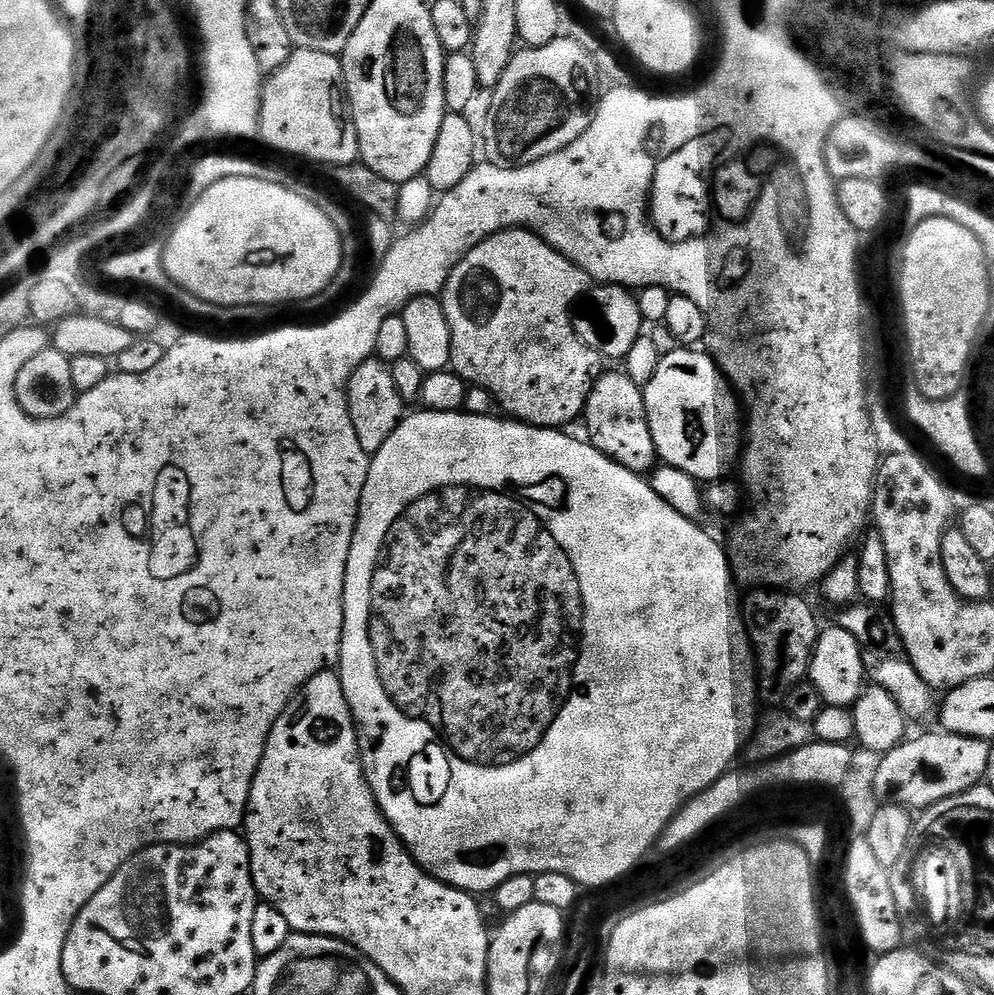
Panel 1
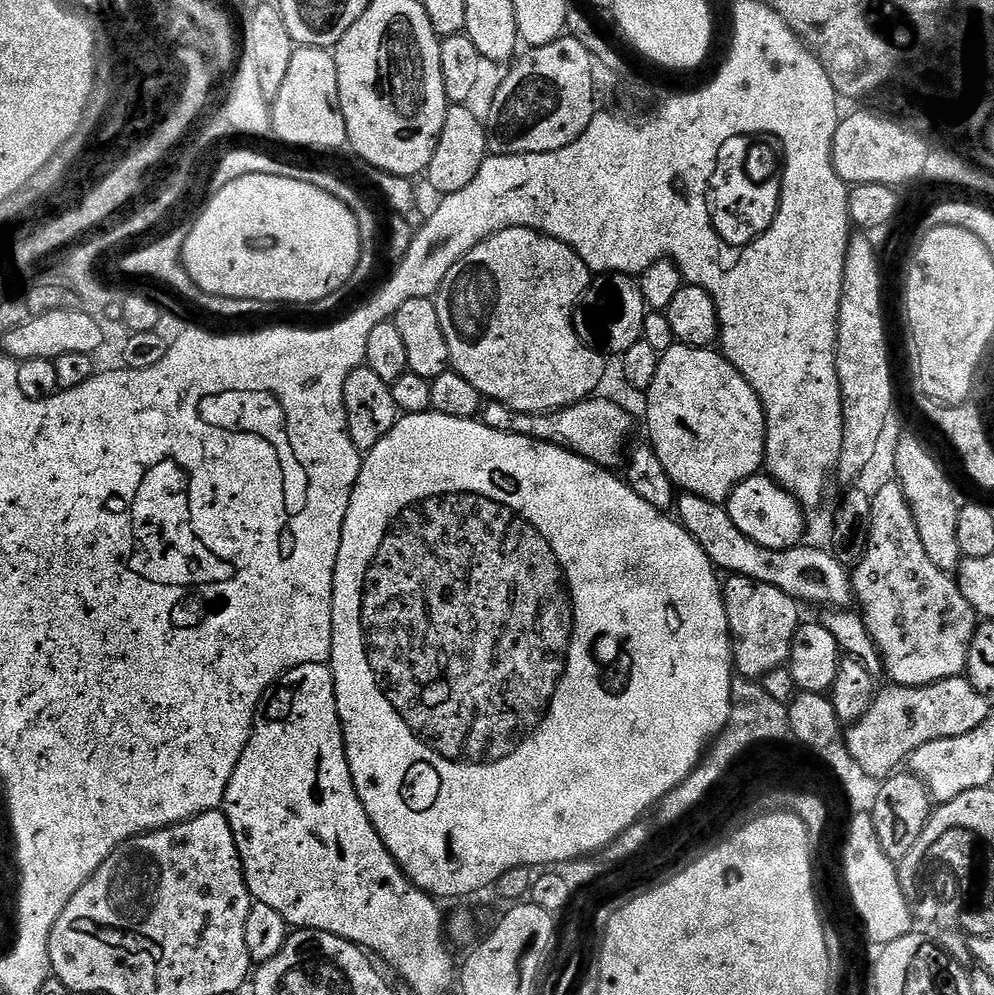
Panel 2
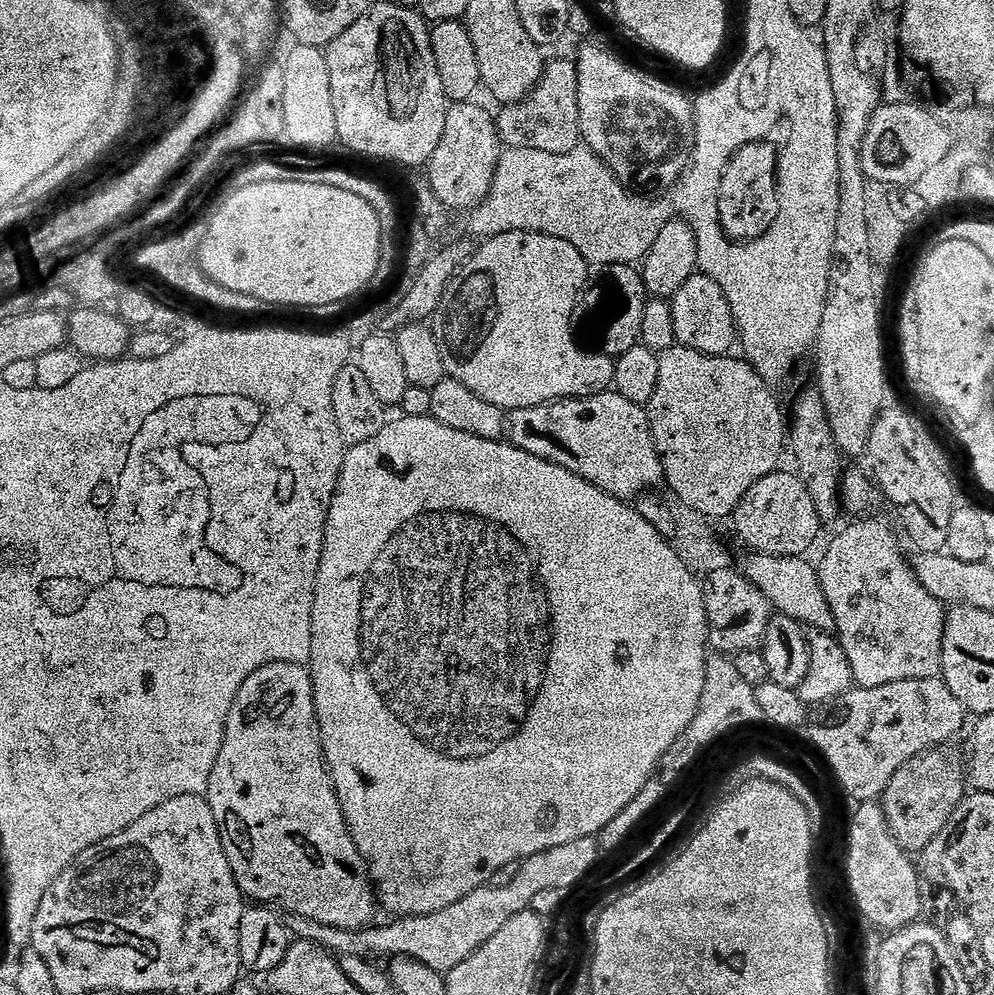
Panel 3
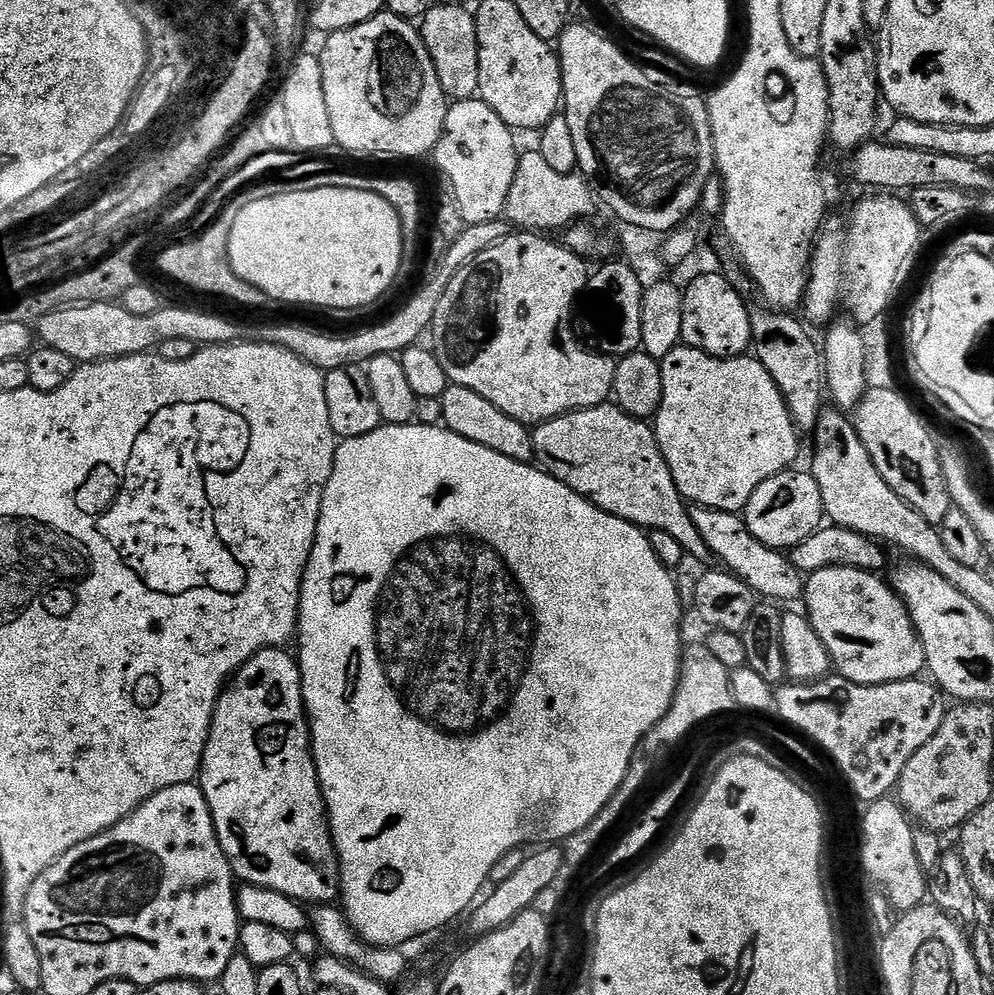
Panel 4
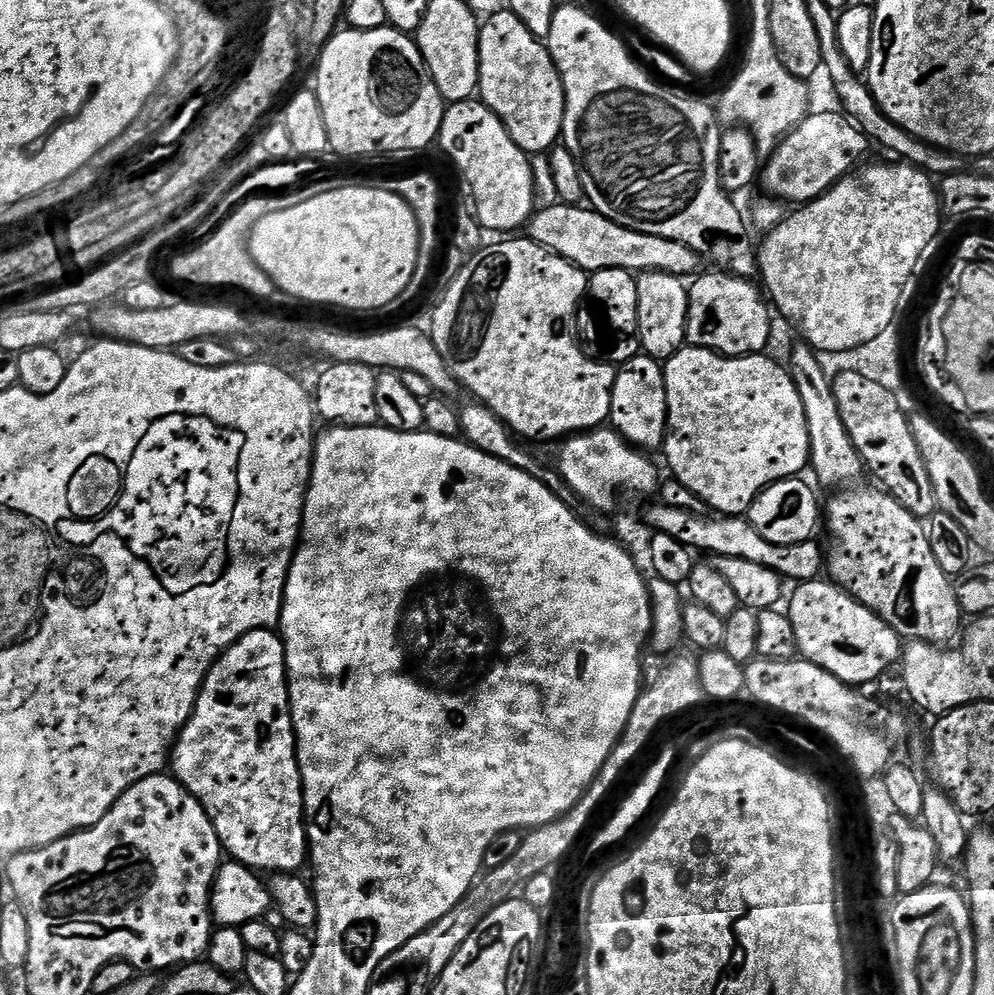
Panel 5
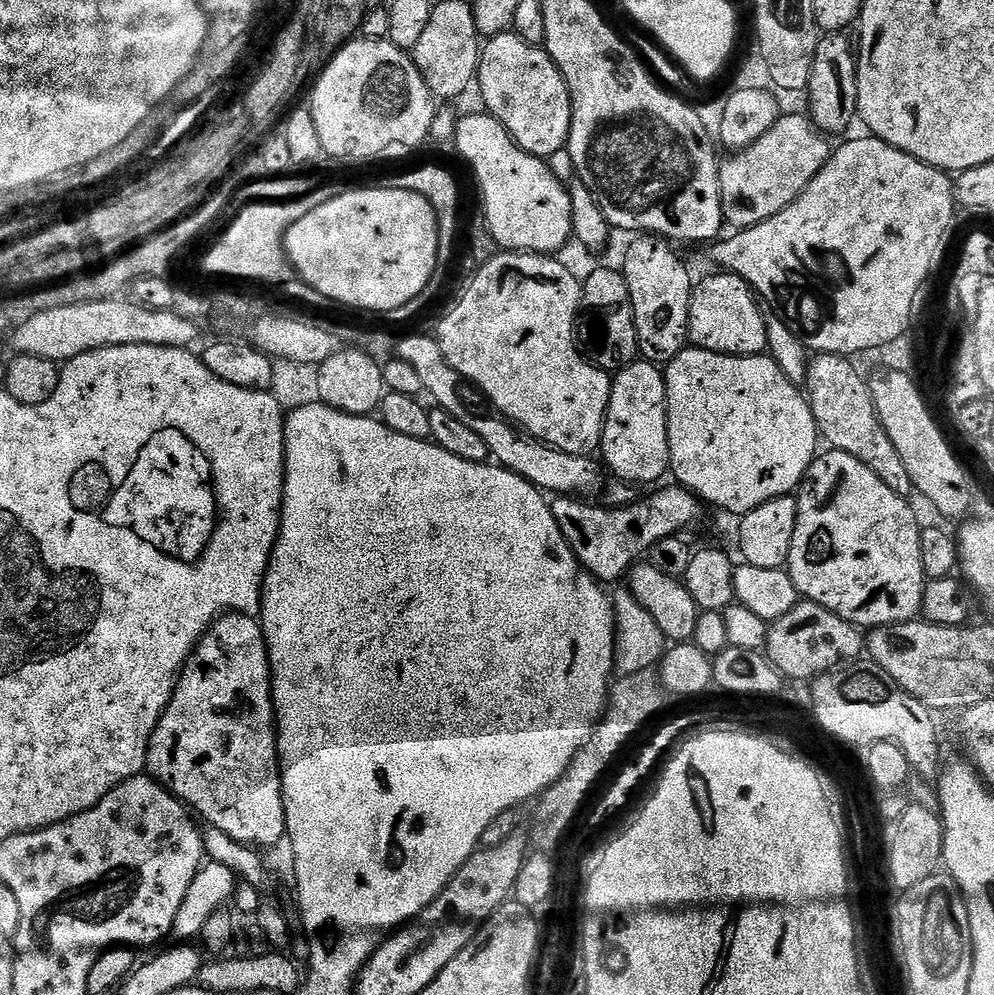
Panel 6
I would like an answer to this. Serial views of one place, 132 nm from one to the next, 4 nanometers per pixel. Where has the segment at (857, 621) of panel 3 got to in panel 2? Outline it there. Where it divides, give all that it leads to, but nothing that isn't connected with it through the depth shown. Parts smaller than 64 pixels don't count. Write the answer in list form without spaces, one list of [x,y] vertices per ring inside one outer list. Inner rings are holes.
[[[888,483],[872,498],[872,521],[866,541],[868,548],[859,557],[861,560],[857,562],[856,569],[851,569],[850,575],[858,612],[863,616],[866,630],[880,654],[887,679],[892,679],[889,681],[893,685],[902,688],[924,688],[928,684],[937,684],[939,680],[964,676],[968,651],[978,627],[977,614],[970,602],[966,602],[955,579],[930,562],[922,546],[922,538],[918,538],[918,526],[914,526],[906,494],[899,483]]]

